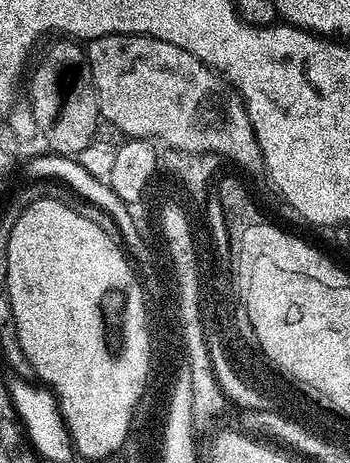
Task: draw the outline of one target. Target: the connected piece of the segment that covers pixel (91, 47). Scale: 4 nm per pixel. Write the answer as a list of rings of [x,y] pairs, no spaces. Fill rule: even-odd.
[[[113,33],[112,35],[97,37],[94,41],[85,42],[84,48],[98,96],[98,111],[105,124],[107,121],[108,124],[115,125],[120,132],[126,133],[122,135],[130,139],[155,139],[154,137],[159,137],[160,140],[158,141],[171,150],[178,150],[181,153],[215,153],[216,156],[227,162],[229,162],[228,160],[235,161],[235,166],[241,167],[243,170],[254,171],[254,168],[259,168],[262,152],[258,146],[258,140],[254,137],[254,128],[250,122],[250,116],[246,114],[246,104],[242,102],[242,98],[233,88],[228,87],[227,82],[219,74],[215,73],[200,59],[196,59],[196,55],[192,55],[187,49],[181,49],[172,43],[164,43],[155,37],[137,37],[131,33]]]

